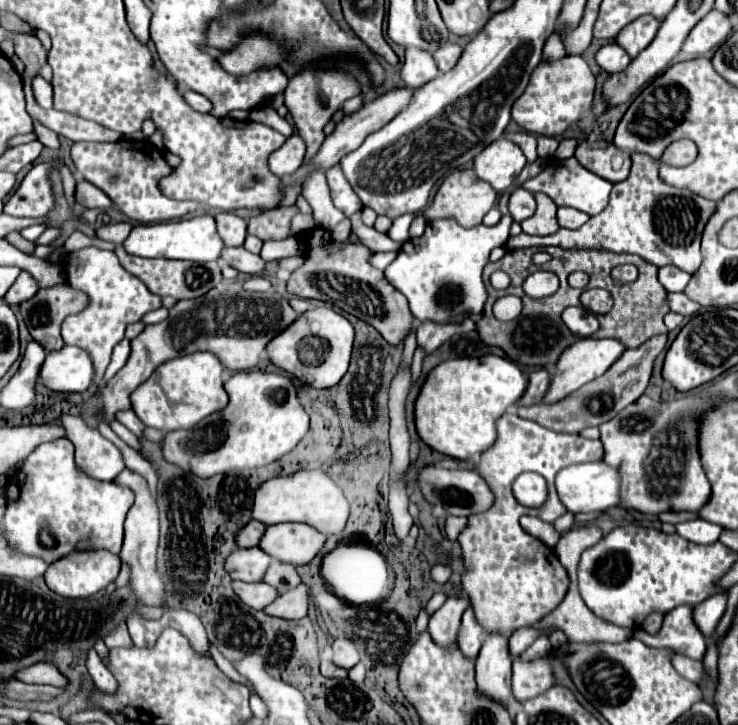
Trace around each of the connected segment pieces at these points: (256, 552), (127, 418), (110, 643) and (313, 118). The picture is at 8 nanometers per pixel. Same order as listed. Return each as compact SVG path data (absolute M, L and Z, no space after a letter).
M259 547L237 549L225 559L225 571L239 581L261 581L271 559Z
M129 409L129 411L121 411L121 415L117 415L117 421L123 423L127 429L131 429L137 437L141 437L141 433L143 433L143 429L145 429L145 425L143 425L141 419L133 413L133 409Z
M121 625L121 627L115 629L111 635L107 635L107 637L105 637L105 645L107 645L109 649L113 649L113 647L133 647L133 641L131 641L131 637L129 637L129 633L127 633L127 627Z
M303 67L299 69L287 89L285 89L285 107L289 109L297 135L307 143L307 155L315 155L325 141L323 127L333 117L333 113L343 105L345 99L359 93L359 81L343 69L319 69L319 67Z

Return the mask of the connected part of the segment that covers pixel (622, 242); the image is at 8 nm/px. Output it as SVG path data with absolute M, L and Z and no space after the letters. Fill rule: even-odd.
M633 153L631 161L633 165L629 177L613 185L613 191L609 195L609 207L605 207L601 215L591 215L589 221L577 231L559 229L555 217L557 205L549 197L535 193L537 211L533 217L521 223L525 233L511 237L507 241L507 249L547 247L547 245L557 245L561 249L597 247L613 253L633 253L657 267L675 265L687 273L695 273L701 265L701 251L699 251L701 233L707 219L715 211L715 203L691 193L689 189L677 189L665 185L657 175L659 161L655 161L653 157L645 153ZM535 235L545 235L545 237L535 237Z

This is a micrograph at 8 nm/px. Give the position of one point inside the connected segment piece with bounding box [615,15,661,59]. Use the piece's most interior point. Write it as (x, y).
(636, 36)

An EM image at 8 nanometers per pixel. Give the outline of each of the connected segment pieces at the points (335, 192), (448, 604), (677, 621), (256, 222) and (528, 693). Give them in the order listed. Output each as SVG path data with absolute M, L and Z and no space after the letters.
M339 163L329 167L329 171L325 171L327 175L327 183L331 187L331 199L333 199L333 205L345 213L345 217L351 217L355 211L363 209L363 203L357 199L355 191L351 189L351 185L347 183Z
M459 597L447 599L429 619L429 635L433 635L435 643L441 647L459 647L457 631L461 627L461 615L469 603Z
M681 605L669 611L663 619L663 627L657 635L649 635L644 629L634 631L633 637L642 641L647 646L657 649L673 649L691 659L703 659L705 655L705 637L695 627L691 617L691 607Z
M289 207L289 211L263 211L257 217L249 219L247 231L263 241L279 241L291 237L291 219L297 211L297 207Z
M553 649L545 659L537 659L537 663L521 663L521 659L513 663L513 695L517 701L523 703L555 685L555 675L549 663L555 655L557 649Z

